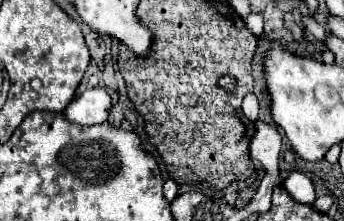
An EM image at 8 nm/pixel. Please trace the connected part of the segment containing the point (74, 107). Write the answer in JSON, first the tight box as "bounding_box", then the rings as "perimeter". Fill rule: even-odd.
{"bounding_box":[64,88,112,126],"perimeter":[[[90,88],[68,104],[68,108],[64,110],[64,116],[70,122],[82,124],[82,126],[94,126],[94,124],[106,122],[110,112],[112,112],[110,94],[102,88]]]}

